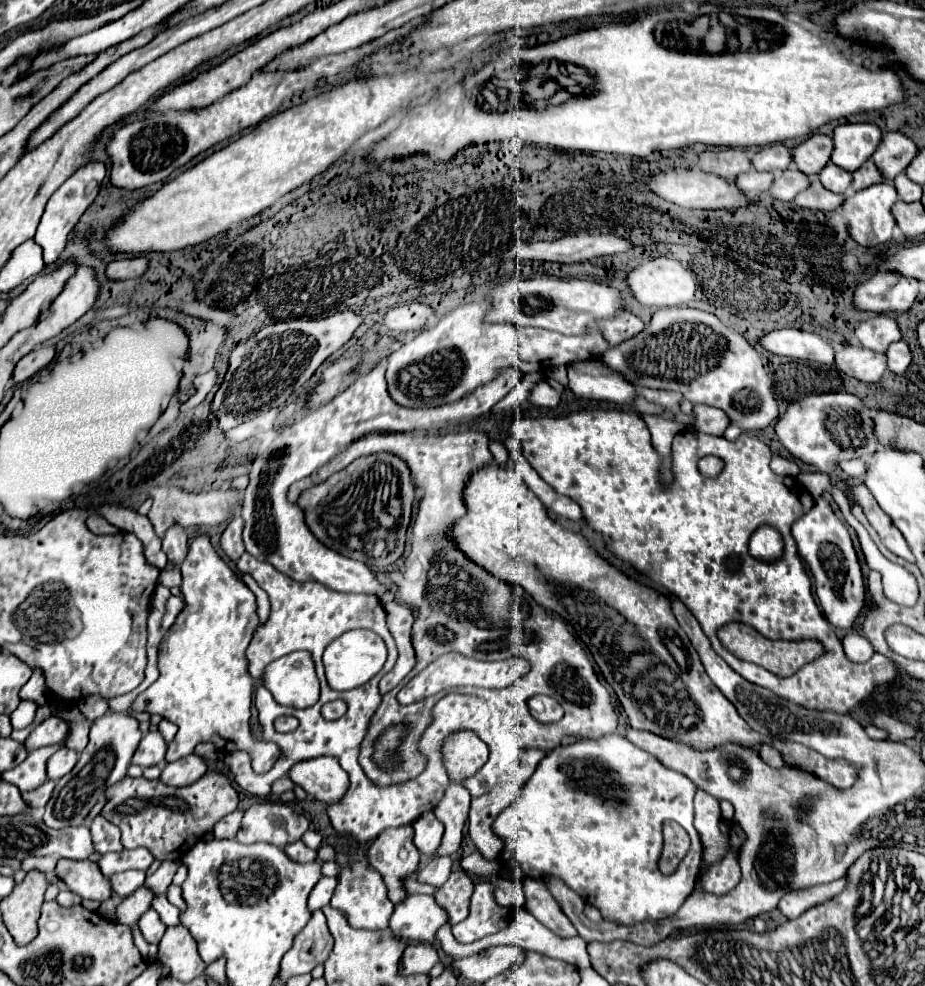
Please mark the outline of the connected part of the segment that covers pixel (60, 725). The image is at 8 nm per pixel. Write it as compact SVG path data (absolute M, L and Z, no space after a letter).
M48 717L46 721L42 721L24 741L24 745L28 747L28 751L36 751L40 747L48 747L48 745L60 745L64 743L68 737L68 725L66 721L62 721L60 717Z

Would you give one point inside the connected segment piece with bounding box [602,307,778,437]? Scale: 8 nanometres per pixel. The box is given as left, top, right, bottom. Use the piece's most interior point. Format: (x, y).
(684, 349)

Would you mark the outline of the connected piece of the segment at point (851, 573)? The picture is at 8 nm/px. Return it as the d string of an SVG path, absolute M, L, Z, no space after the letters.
M818 499L808 515L792 525L792 537L796 539L800 557L810 565L816 579L816 595L826 619L838 629L850 629L864 607L864 579L846 525L824 499Z

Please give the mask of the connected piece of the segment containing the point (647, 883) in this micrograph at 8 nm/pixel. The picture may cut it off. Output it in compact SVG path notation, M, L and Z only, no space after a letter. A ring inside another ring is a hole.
M622 735L582 739L572 745L558 745L538 763L518 801L496 819L494 831L502 835L506 843L502 851L504 861L512 857L524 875L534 879L542 879L542 875L562 879L586 903L598 907L604 919L612 919L620 925L660 921L676 913L694 889L700 873L702 845L692 825L694 793L696 785L686 775L664 767L654 755L638 749ZM664 821L682 825L692 839L678 869L666 876L658 871L660 829Z

